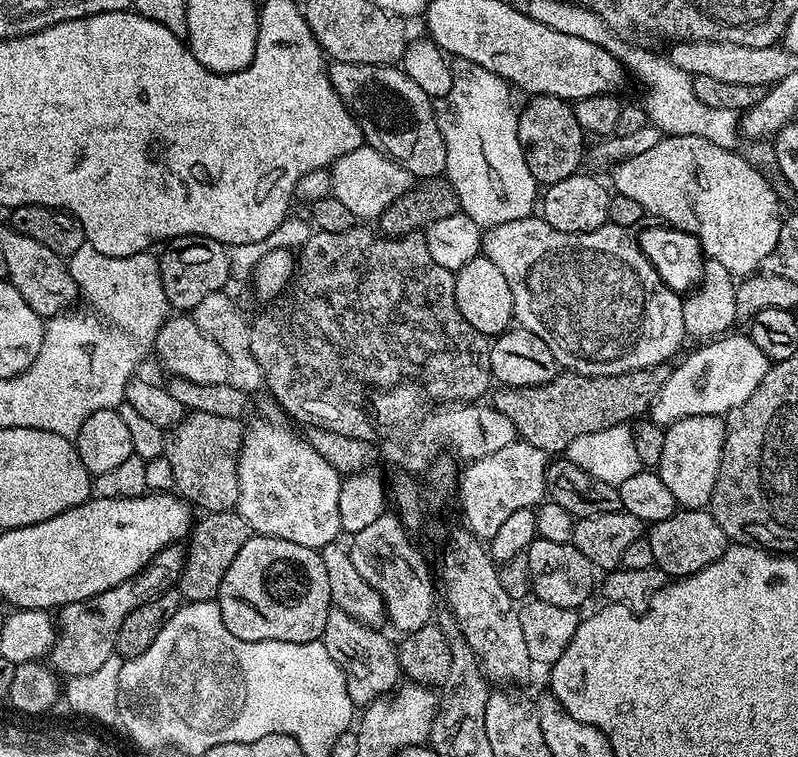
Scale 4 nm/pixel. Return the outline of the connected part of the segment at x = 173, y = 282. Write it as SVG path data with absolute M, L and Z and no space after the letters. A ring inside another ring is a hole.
M180 236L171 241L164 250L165 252L159 253L158 256L160 273L162 274L162 290L166 290L166 298L173 309L194 309L198 306L198 302L202 302L202 298L207 298L209 294L214 294L215 292L225 291L226 285L224 283L228 284L230 280L228 271L229 249L225 245L201 236Z

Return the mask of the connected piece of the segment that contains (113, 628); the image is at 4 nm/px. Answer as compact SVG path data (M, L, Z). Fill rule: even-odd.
M174 543L162 549L137 576L130 577L102 594L94 594L88 600L65 604L59 609L56 641L50 653L51 667L64 678L93 674L108 658L117 655L116 643L122 622L144 603L179 585L185 555L185 549L179 543Z

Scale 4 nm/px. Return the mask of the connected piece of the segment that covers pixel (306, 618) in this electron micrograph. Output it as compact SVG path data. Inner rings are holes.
M255 534L249 535L246 546L242 546L234 562L230 562L230 570L226 570L226 578L222 578L218 603L222 622L226 622L226 630L230 630L234 638L246 642L277 640L299 644L321 639L326 629L327 615L334 607L330 581L317 549L298 546L298 542L286 542L282 538Z

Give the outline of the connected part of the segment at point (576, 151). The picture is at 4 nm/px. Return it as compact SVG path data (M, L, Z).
M532 96L529 101L529 104L525 108L521 107L518 112L518 142L522 146L526 166L530 166L530 174L534 174L537 185L547 186L554 182L562 182L562 178L570 178L581 171L586 133L582 126L578 126L578 118L569 101L553 96Z

